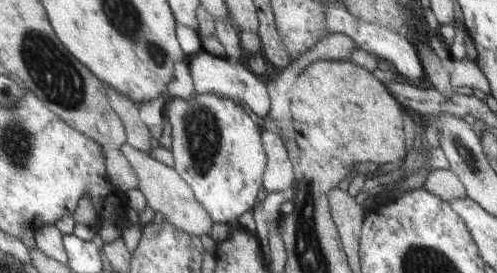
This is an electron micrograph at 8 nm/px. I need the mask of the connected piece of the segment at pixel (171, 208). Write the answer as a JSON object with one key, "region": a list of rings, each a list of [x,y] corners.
{"region":[[[125,142],[123,146],[118,148],[135,167],[139,175],[139,190],[145,196],[147,204],[155,212],[162,212],[177,228],[188,234],[195,236],[209,234],[214,222],[210,219],[207,211],[197,202],[193,192],[185,183],[185,179],[176,171],[175,167],[167,166],[159,160],[155,160],[150,153],[137,150],[129,143]]]}

